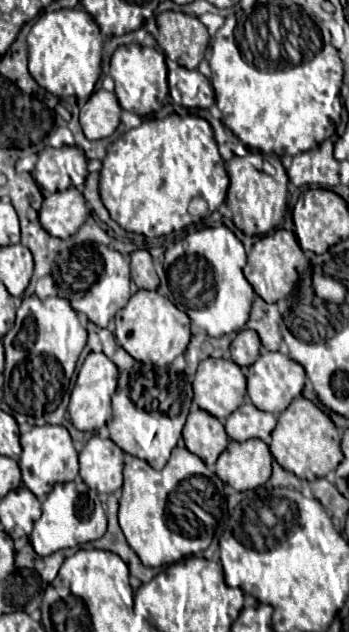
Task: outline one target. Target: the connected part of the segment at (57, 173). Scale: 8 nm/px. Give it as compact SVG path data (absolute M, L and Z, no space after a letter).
M76 146L44 148L32 172L38 186L50 194L84 184L87 175L87 158Z

